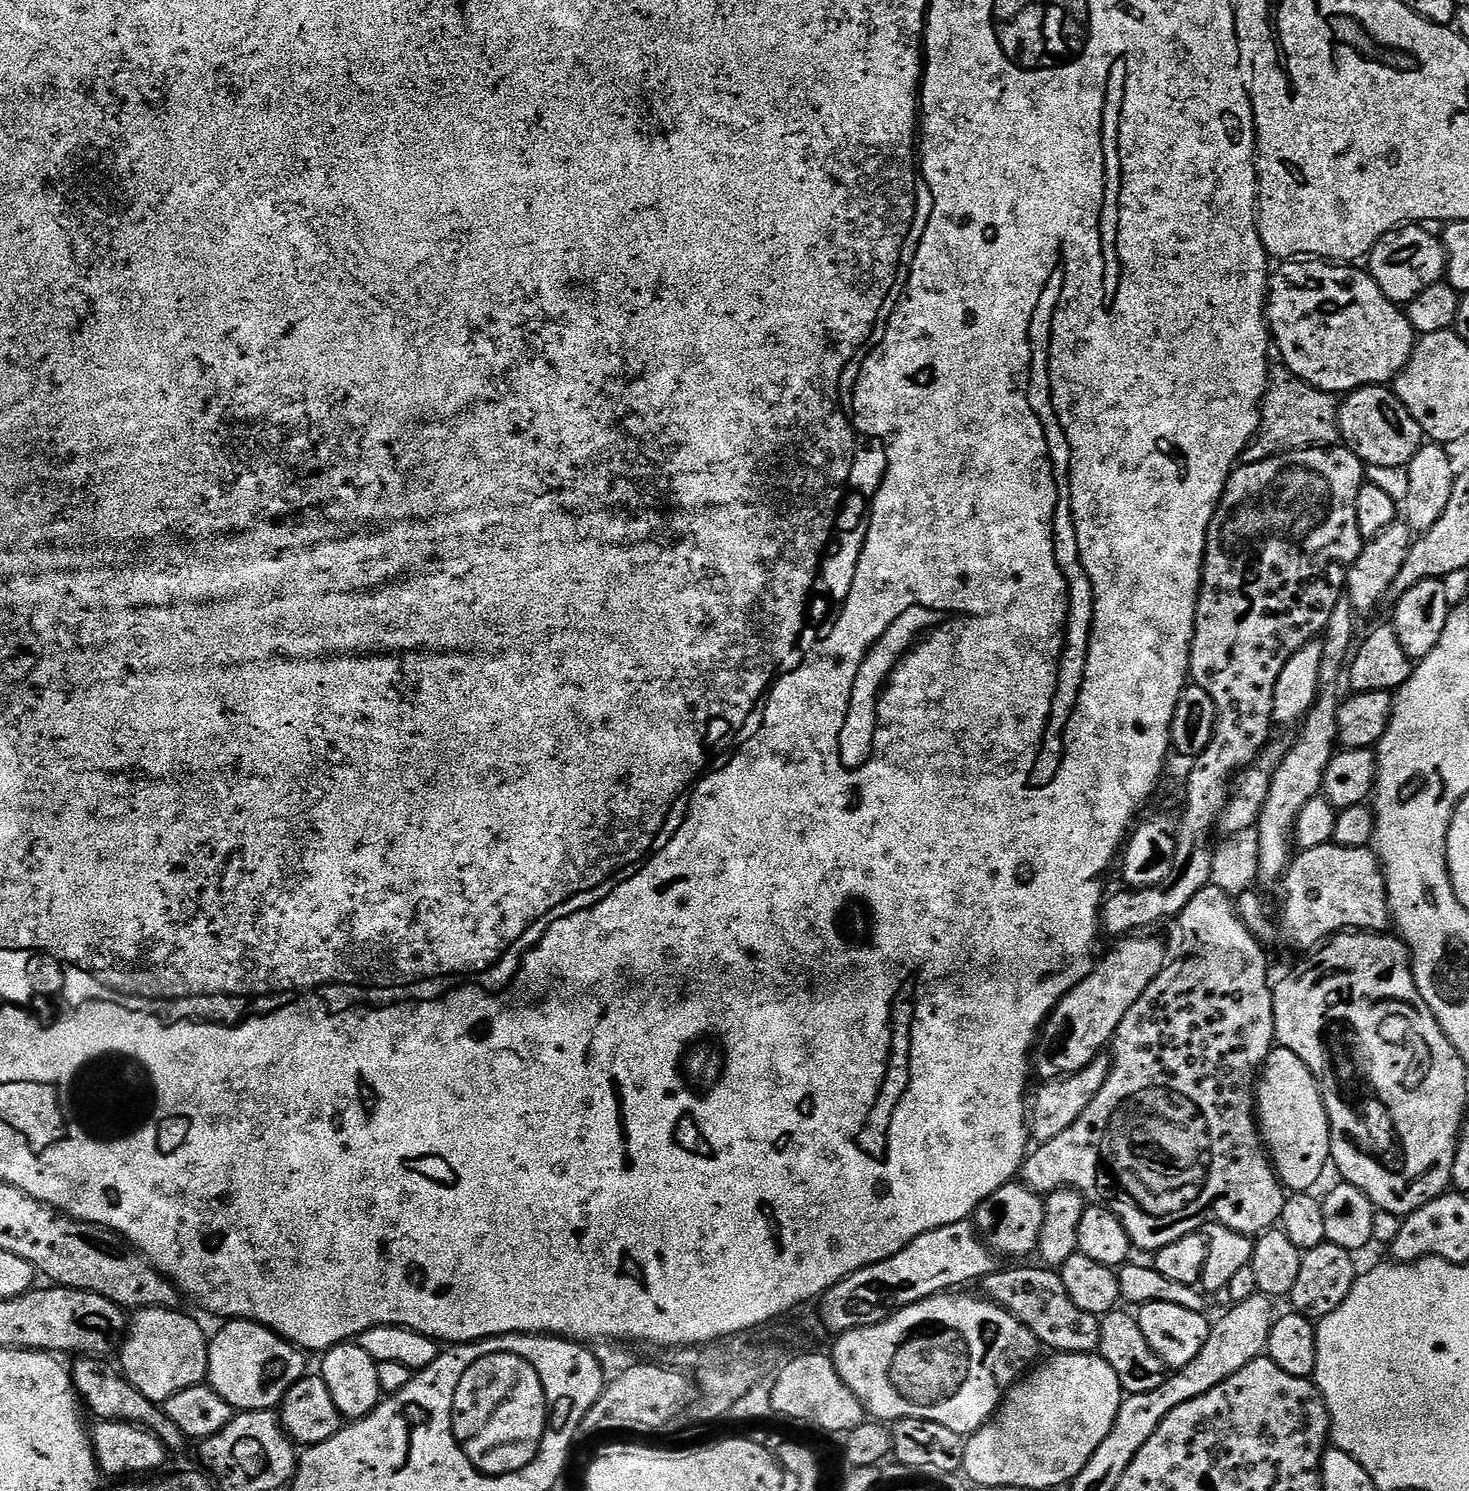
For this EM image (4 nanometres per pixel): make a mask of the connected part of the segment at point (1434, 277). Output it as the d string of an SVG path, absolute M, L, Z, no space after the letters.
M1411 224L1388 232L1369 253L1369 276L1382 290L1384 296L1397 306L1412 303L1426 289L1441 283L1445 277L1447 256L1443 241L1424 228L1427 227Z

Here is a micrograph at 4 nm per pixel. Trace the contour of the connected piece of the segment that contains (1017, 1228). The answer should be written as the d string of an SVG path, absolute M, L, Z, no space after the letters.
M1013 1182L994 1190L990 1198L978 1205L974 1213L974 1227L980 1239L997 1257L1028 1256L1039 1249L1043 1217L1044 1196L1023 1182Z

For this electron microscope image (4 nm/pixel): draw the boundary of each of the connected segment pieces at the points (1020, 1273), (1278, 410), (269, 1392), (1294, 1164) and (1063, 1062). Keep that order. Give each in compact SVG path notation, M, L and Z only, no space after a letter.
M1008 1268L992 1272L979 1281L983 1299L1005 1308L1013 1318L1035 1334L1037 1341L1056 1354L1083 1352L1092 1354L1100 1347L1100 1317L1074 1306L1074 1298L1066 1294L1059 1271L1040 1268Z
M1283 366L1273 367L1268 378L1268 391L1260 406L1260 430L1244 450L1244 464L1258 464L1306 448L1331 448L1341 443L1340 404L1330 392L1310 386Z
M229 1319L228 1324L208 1345L208 1374L206 1383L213 1388L233 1410L263 1412L279 1409L284 1396L309 1371L304 1349L253 1320Z
M1273 1047L1264 1062L1262 1075L1258 1080L1258 1131L1266 1145L1270 1163L1283 1187L1296 1194L1304 1194L1320 1180L1324 1167L1329 1167L1331 1157L1331 1126L1328 1124L1327 1110L1324 1108L1320 1088L1315 1078L1288 1048Z
M1140 934L1135 938L1120 938L1104 956L1104 961L1097 963L1088 975L1074 990L1070 990L1058 1002L1058 1006L1050 1013L1040 1030L1034 1045L1034 1072L1044 1082L1063 1080L1065 1076L1073 1076L1082 1070L1095 1056L1101 1055L1111 1045L1122 1018L1126 1018L1126 1010L1142 998L1142 994L1160 977L1166 963L1166 944L1162 939L1151 940L1151 935Z

